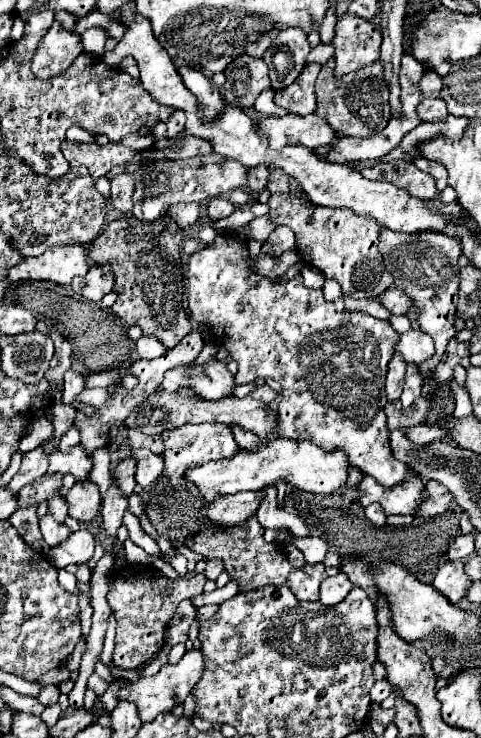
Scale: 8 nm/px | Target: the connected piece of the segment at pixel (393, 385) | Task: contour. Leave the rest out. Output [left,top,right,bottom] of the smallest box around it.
[385,353,405,403]

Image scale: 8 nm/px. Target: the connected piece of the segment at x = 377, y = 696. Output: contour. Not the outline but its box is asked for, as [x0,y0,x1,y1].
[371,679,389,703]

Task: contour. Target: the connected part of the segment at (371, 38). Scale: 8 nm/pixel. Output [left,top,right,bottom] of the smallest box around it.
[331,13,381,81]

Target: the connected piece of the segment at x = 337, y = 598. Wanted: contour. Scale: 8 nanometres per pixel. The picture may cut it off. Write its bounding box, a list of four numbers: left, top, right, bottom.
[319,573,353,605]

